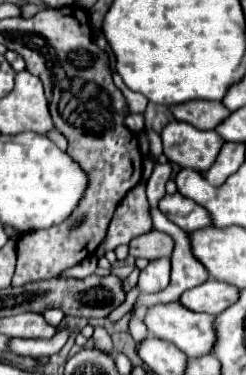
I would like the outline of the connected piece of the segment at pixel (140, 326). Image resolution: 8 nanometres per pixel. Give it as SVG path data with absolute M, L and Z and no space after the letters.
M150 207L150 215L152 215L152 227L158 229L158 231L168 233L168 235L174 239L176 245L174 245L174 251L172 251L172 279L170 279L170 285L168 285L164 291L160 291L160 293L139 295L133 305L131 310L132 317L130 323L128 323L128 331L130 331L130 335L134 337L136 343L140 343L142 339L148 337L148 331L146 331L146 327L144 327L144 323L142 323L142 312L144 310L155 304L178 301L184 291L188 291L188 289L192 289L192 287L198 287L198 285L202 285L202 283L208 279L208 273L204 271L204 265L200 265L200 261L192 255L192 251L190 251L190 247L188 247L188 235L186 235L180 227L176 227L172 221L168 221L156 207Z

